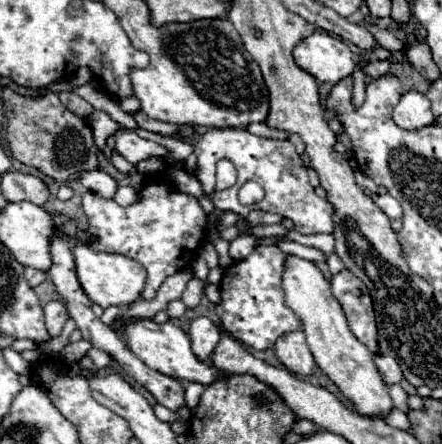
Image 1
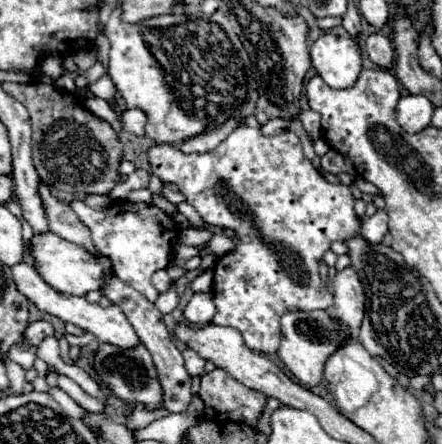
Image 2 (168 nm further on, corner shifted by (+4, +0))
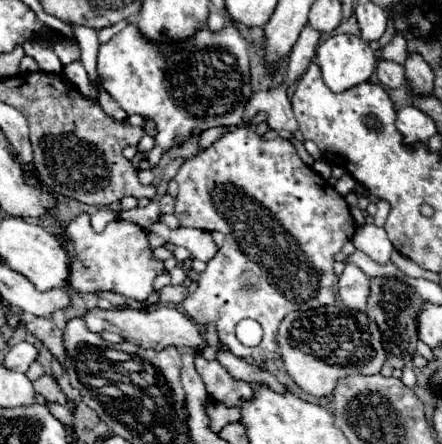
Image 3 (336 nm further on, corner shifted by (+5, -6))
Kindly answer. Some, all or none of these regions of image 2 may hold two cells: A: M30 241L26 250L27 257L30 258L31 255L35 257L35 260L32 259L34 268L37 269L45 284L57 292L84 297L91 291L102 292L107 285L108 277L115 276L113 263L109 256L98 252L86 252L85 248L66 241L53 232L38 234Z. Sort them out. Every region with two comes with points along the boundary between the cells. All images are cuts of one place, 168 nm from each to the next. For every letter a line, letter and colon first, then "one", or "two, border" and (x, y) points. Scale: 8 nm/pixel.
A: one

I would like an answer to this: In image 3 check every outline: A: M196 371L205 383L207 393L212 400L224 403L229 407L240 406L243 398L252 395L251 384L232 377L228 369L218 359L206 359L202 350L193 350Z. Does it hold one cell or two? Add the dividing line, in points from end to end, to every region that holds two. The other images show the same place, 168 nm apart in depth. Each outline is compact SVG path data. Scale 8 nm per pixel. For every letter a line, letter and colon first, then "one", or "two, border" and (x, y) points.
A: one

